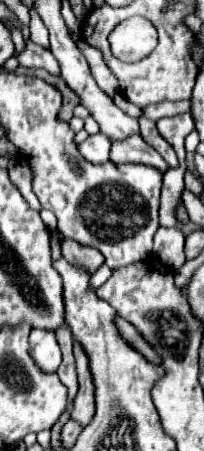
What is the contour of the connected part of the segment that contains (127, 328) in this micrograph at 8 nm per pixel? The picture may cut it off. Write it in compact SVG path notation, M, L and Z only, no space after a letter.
M117 317L117 319L115 319L115 325L117 325L117 329L119 329L119 335L121 335L135 351L139 351L149 363L153 363L153 365L159 363L159 355L155 355L155 351L151 351L151 347L147 347L145 339L135 331L135 327L131 327L131 323L127 323L125 319Z

